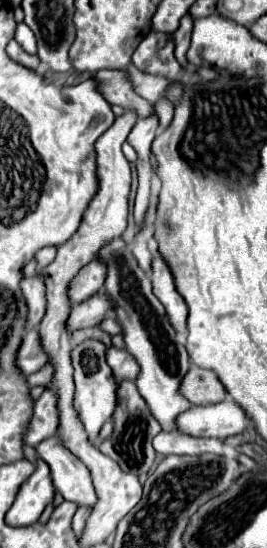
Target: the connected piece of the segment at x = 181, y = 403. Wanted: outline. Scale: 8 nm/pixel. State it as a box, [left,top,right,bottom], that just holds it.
[97,238,191,432]

